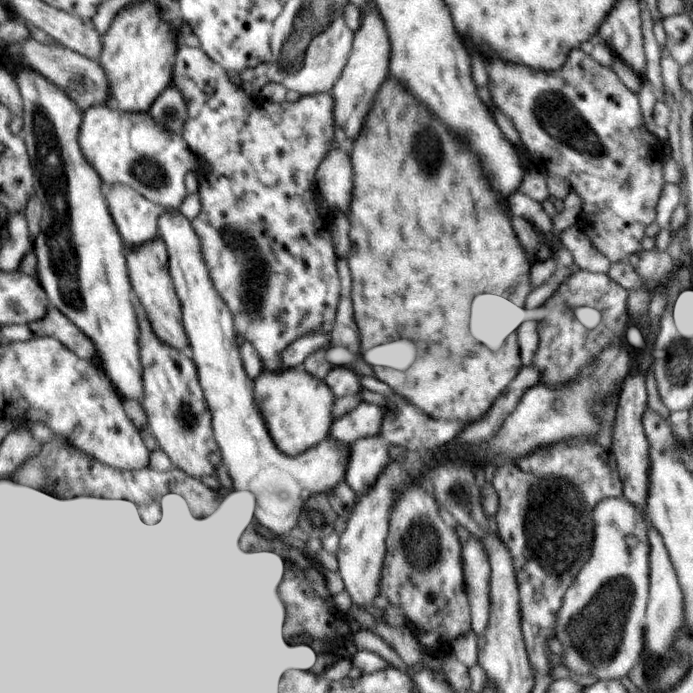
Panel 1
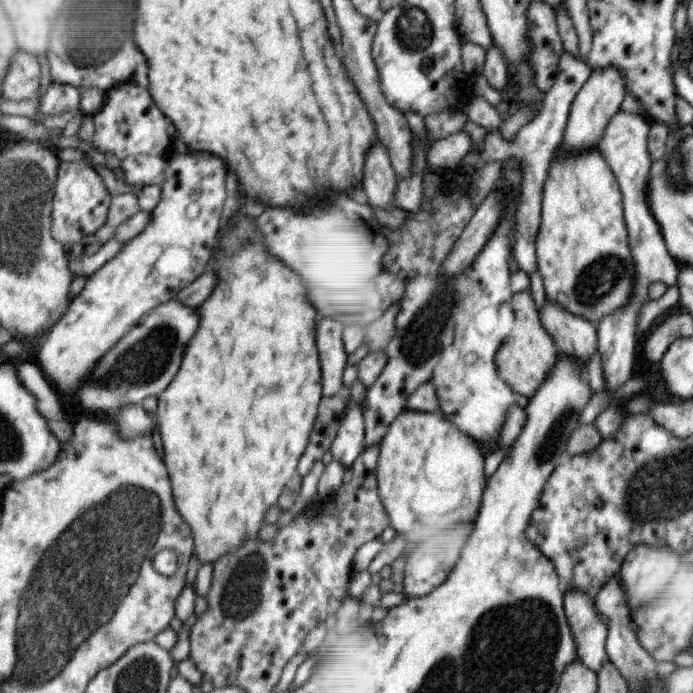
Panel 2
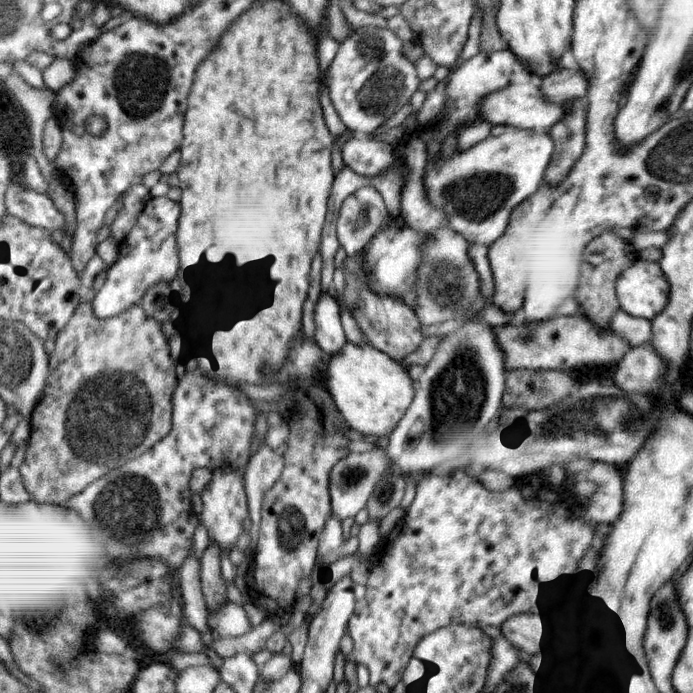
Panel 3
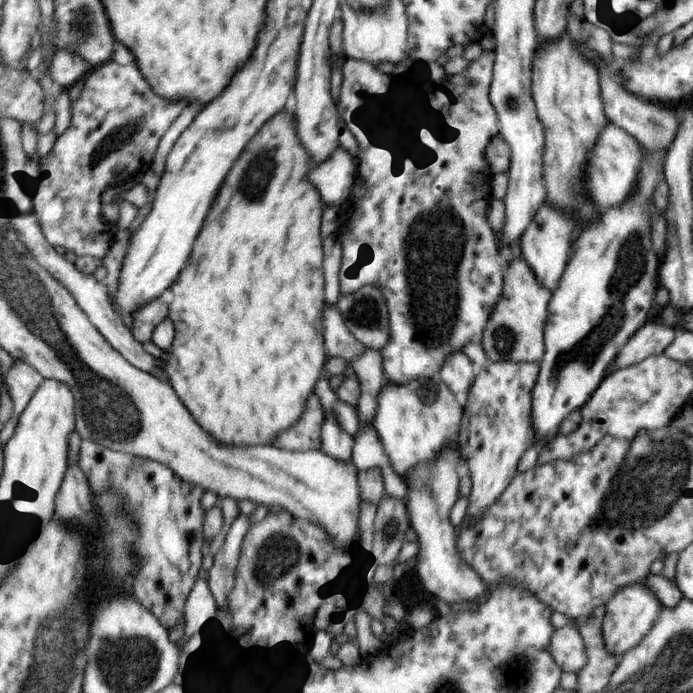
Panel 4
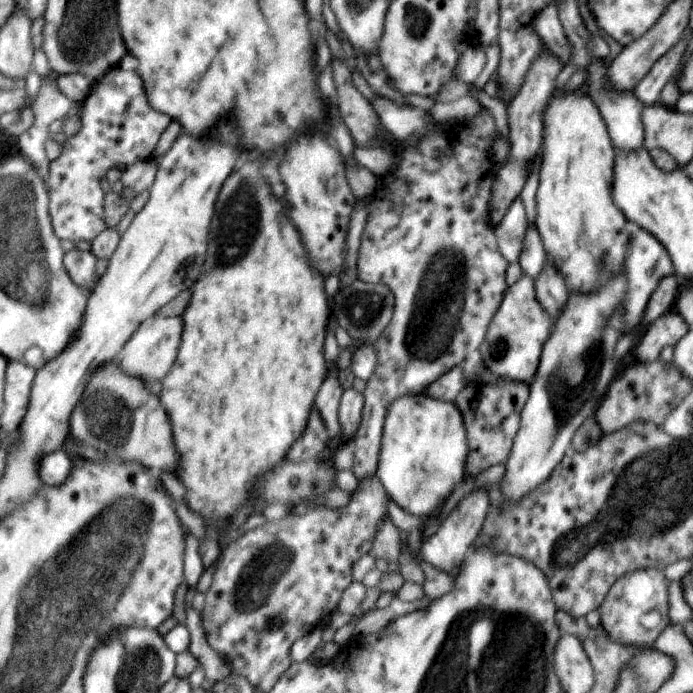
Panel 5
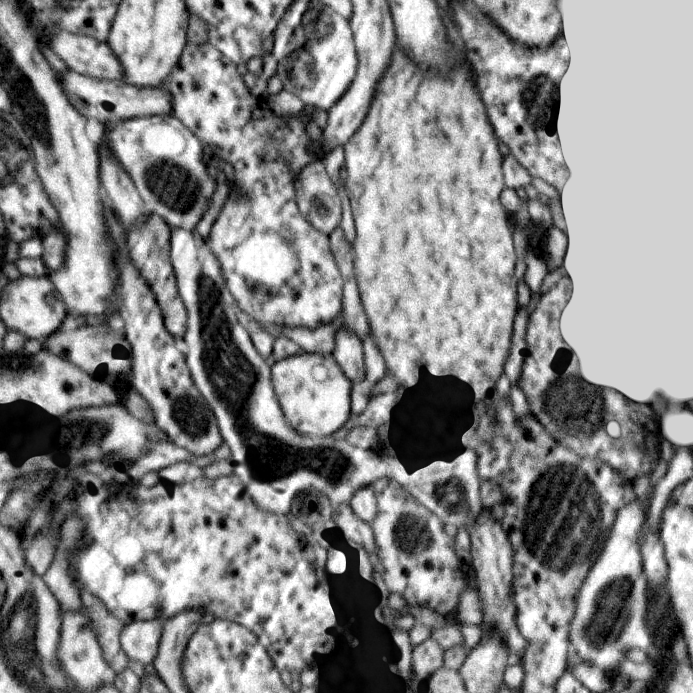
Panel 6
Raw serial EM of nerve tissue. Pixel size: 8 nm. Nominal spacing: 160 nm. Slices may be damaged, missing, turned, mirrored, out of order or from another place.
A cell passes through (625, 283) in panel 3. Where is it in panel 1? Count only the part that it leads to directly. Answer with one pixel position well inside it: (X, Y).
(7, 300)

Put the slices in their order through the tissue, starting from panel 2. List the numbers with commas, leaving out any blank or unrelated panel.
2, 5, 4, 1, 6, 3

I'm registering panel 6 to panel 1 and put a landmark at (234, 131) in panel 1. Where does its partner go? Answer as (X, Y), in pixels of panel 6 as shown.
(236, 127)

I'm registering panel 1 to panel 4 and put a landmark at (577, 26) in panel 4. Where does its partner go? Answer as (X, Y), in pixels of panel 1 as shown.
(113, 25)

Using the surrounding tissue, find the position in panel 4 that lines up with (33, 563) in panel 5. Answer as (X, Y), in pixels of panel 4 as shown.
(42, 572)

